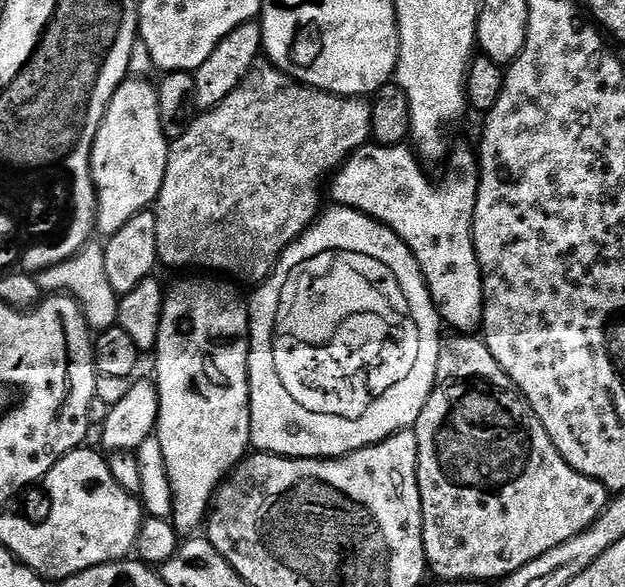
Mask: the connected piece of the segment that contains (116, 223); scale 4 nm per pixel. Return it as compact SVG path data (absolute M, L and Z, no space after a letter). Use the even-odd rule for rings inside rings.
M146 79L123 81L112 95L96 131L95 145L90 152L90 177L94 181L96 229L99 234L119 232L132 215L147 212L157 202L158 192L164 183L170 151L164 147L166 136L160 127L158 90L150 83ZM105 141L122 149L105 149L102 146Z

